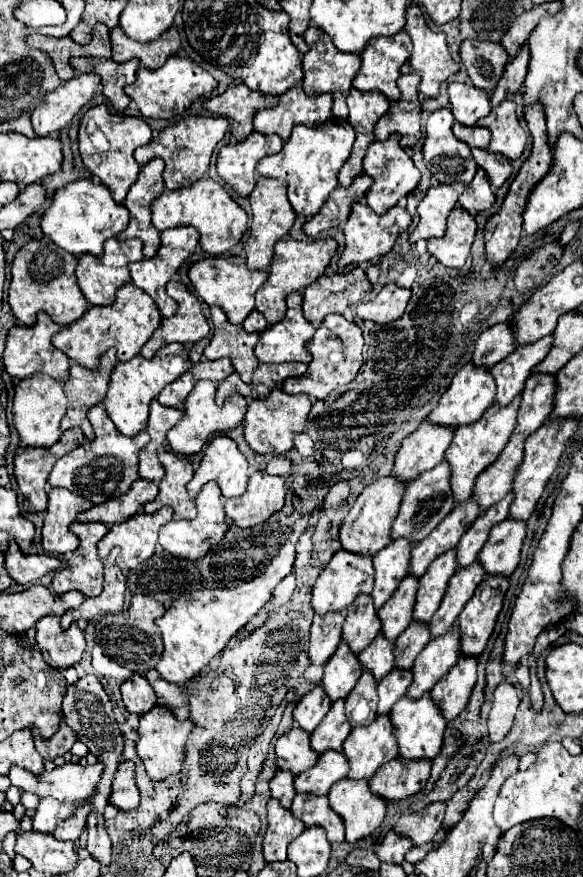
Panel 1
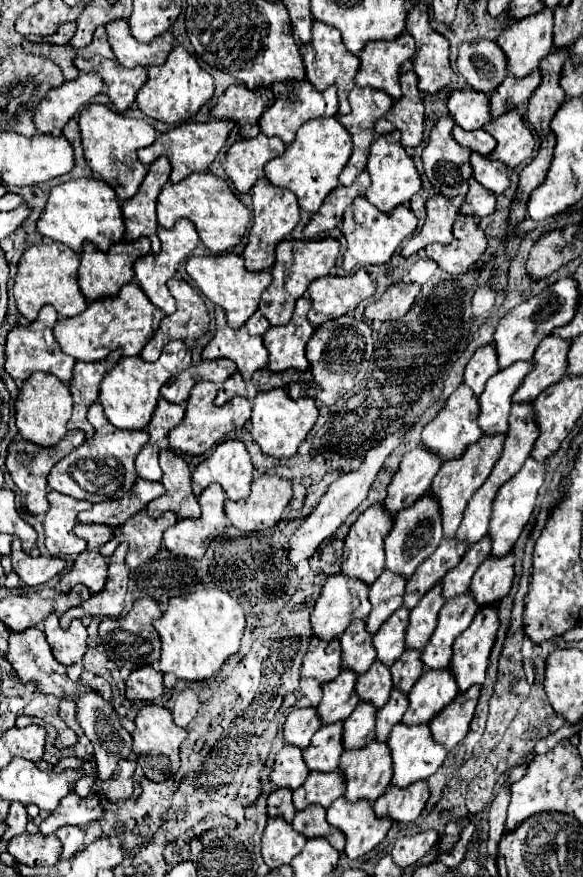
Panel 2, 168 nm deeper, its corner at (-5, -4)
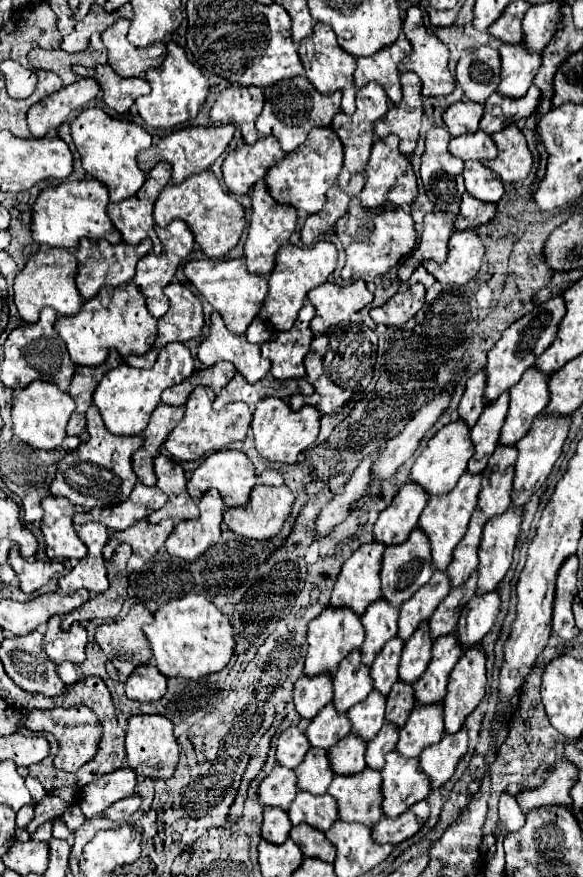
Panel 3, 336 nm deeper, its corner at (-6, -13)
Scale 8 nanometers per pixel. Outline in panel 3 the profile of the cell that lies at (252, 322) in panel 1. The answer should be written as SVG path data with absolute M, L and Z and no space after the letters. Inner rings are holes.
M256 317L252 323L250 323L250 327L248 327L248 331L246 331L246 339L250 341L250 343L264 343L266 339L270 339L270 335L272 335L272 327L270 327L270 323L266 323L264 319L260 319L260 317Z

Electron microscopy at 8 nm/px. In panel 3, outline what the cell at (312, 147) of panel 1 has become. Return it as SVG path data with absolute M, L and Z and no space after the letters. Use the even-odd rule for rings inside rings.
M318 127L310 131L308 139L294 153L288 153L282 163L270 167L266 175L266 185L270 195L278 203L290 203L296 209L306 211L308 215L322 211L326 203L326 191L336 183L342 171L344 151L338 135L334 135L332 127Z

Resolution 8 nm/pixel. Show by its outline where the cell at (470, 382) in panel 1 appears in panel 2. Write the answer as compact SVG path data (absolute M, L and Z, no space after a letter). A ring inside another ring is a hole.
M461 384L449 396L445 408L423 428L423 448L427 452L433 452L435 456L439 456L443 462L447 462L449 458L461 458L461 454L467 450L467 446L471 446L473 442L477 442L483 436L477 426L477 416L479 416L479 402L473 396L473 390L465 384Z

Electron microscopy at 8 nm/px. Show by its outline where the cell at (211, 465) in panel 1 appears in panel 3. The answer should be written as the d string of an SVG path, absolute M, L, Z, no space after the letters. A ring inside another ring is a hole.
M216 451L192 473L192 477L188 481L188 493L194 501L198 501L208 489L214 487L220 491L220 495L228 507L240 507L240 505L248 503L254 483L256 483L254 465L250 463L250 459L244 453L240 453L240 451Z

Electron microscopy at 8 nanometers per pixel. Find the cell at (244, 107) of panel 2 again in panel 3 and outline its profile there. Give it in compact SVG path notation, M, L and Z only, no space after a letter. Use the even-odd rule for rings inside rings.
M228 87L224 89L212 111L210 119L214 123L232 123L240 129L244 141L248 145L254 145L258 141L256 133L256 119L264 109L264 93L260 87Z

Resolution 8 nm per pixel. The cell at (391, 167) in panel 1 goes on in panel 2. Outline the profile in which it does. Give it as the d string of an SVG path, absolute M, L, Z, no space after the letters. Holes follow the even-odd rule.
M397 132L385 134L385 136L375 138L369 148L367 172L371 174L371 186L367 188L365 198L383 212L389 212L395 206L411 200L411 196L415 196L421 190L421 178L417 174L417 168L415 168L411 156L401 146L399 138L401 138L401 134L397 134Z

